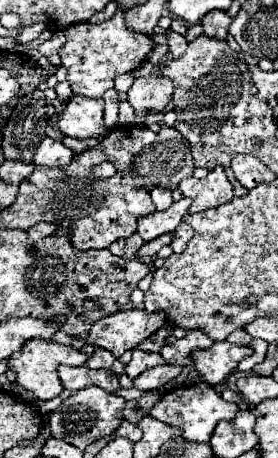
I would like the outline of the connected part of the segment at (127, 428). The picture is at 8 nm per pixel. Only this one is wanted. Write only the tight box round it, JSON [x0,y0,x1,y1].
[114,421,142,441]

